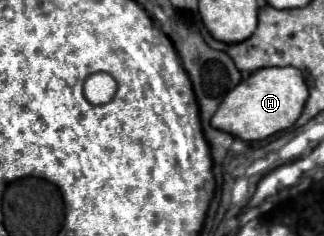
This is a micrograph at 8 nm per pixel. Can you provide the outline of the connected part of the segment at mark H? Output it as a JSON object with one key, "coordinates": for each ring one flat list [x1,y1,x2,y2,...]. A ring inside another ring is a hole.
{"coordinates":[[268,67,254,71,232,89,212,117,212,127,226,131,242,141,260,141,296,123,308,99,308,85,296,67]]}

